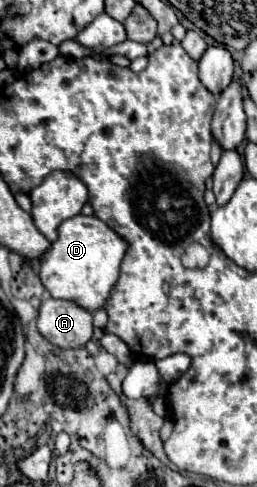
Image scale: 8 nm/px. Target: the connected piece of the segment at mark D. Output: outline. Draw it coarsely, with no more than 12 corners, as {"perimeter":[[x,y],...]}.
{"perimeter":[[82,213],[38,259],[54,299],[94,313],[120,275],[126,243]]}

